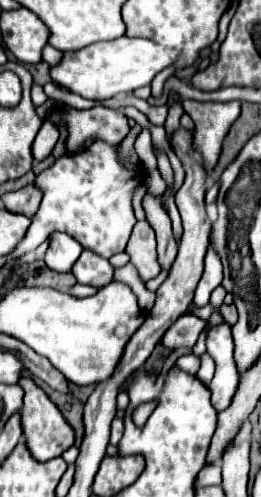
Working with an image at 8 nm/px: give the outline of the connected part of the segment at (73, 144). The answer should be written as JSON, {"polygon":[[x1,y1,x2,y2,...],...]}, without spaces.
{"polygon":[[93,107,89,111,79,109,59,109,51,115,51,121,65,119,69,125,69,137,67,137,67,149,75,151,81,147,81,143,89,137,103,139,109,145,119,145,127,133,127,117,123,113,117,113,107,107]]}

